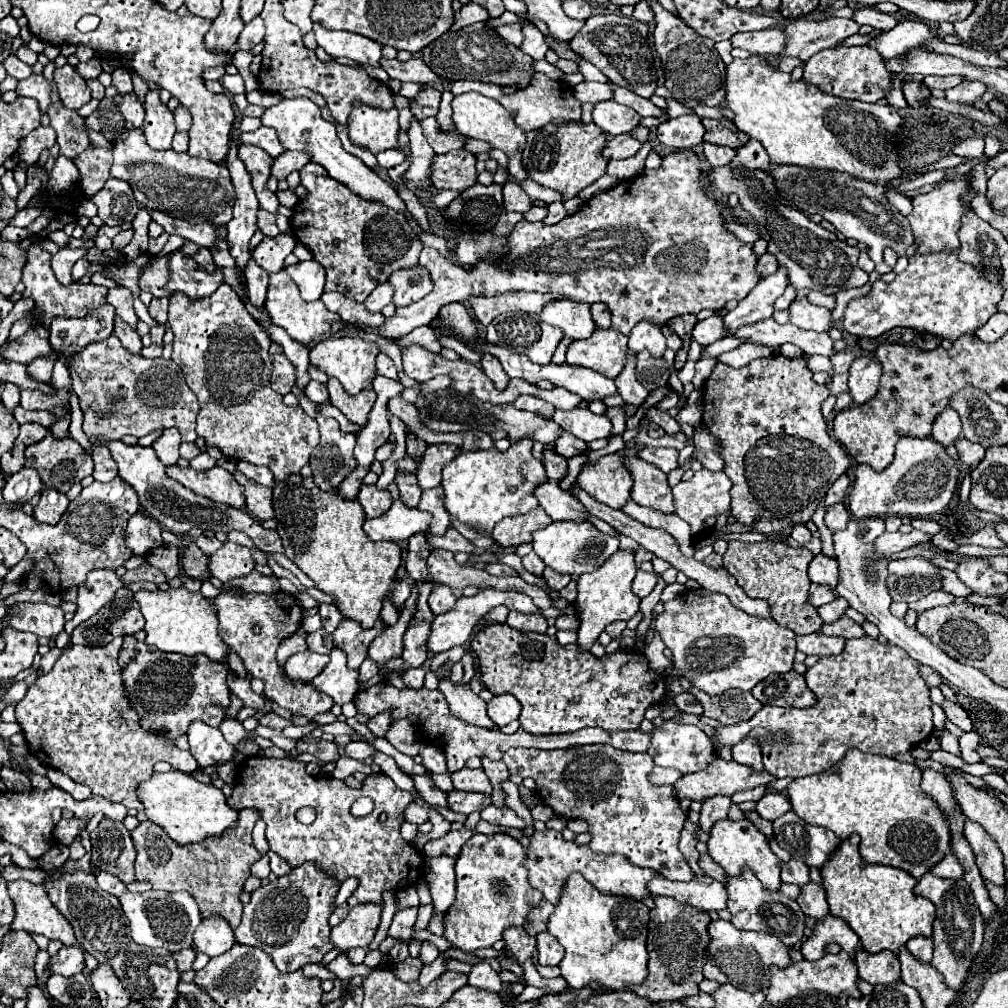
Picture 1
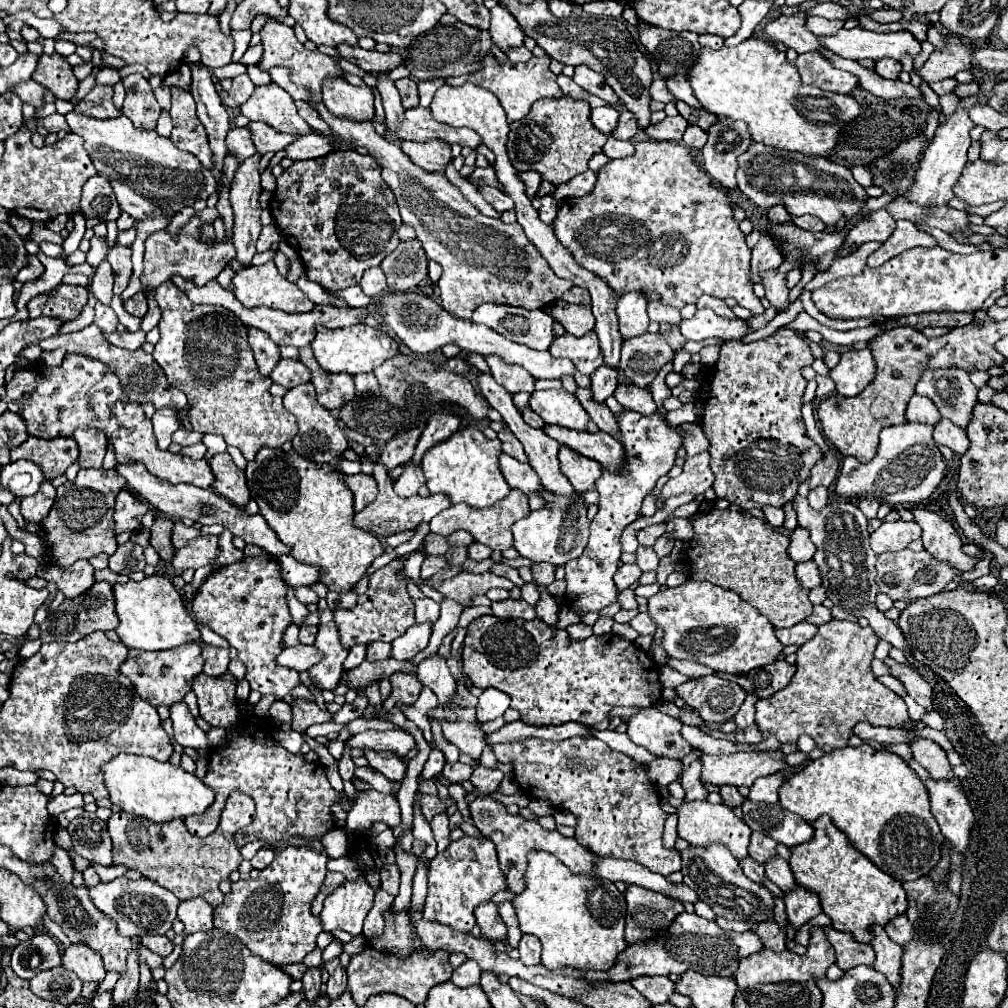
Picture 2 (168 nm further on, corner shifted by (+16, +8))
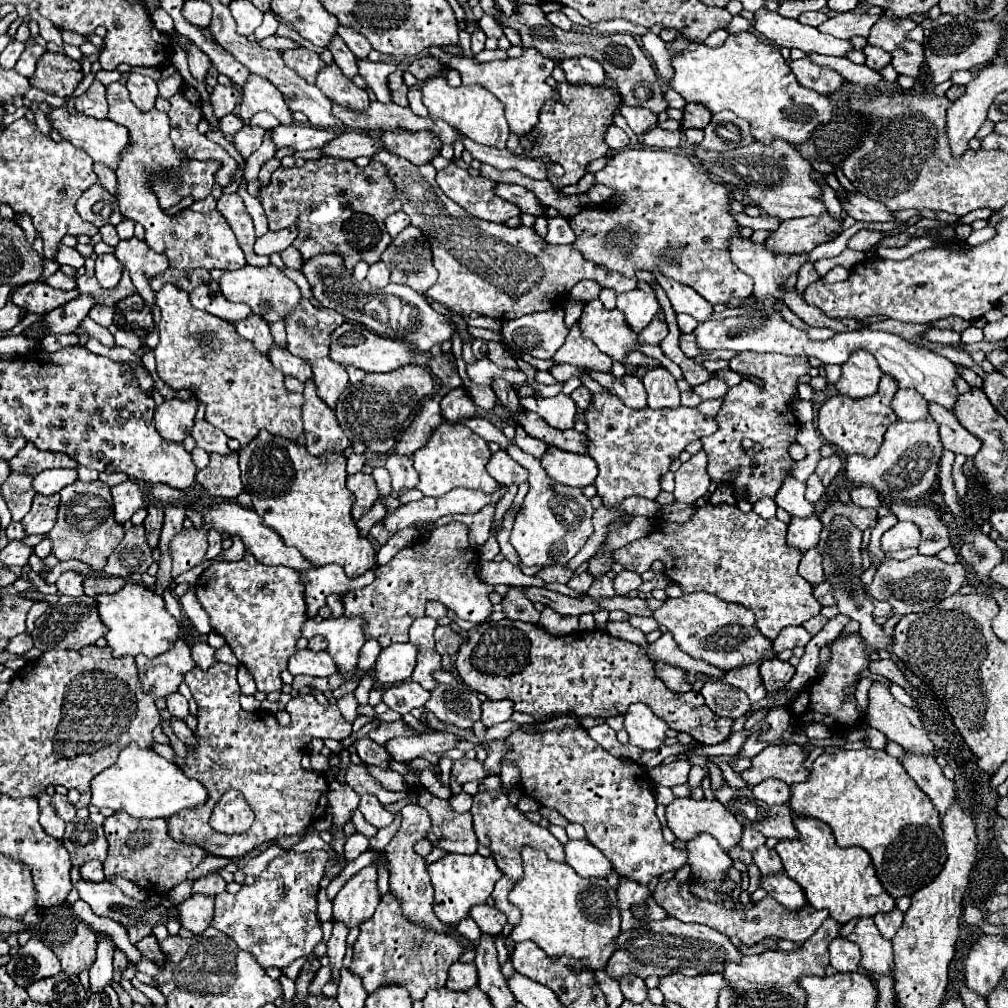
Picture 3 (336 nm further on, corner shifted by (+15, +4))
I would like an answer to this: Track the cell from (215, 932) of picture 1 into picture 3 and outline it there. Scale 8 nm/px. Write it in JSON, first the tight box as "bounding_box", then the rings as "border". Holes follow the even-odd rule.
{"bounding_box":[177,894,213,934],"border":[[[193,894],[177,906],[181,914],[181,926],[193,934],[201,934],[213,918],[213,898],[207,894]]]}

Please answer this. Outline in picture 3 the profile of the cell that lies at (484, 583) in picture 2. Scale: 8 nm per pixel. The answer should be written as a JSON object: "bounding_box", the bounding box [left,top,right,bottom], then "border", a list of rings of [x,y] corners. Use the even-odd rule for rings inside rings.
{"bounding_box":[343,522,493,648],"border":[[[449,522],[399,550],[385,566],[377,566],[375,580],[361,590],[349,592],[343,604],[345,616],[363,616],[367,620],[365,636],[377,638],[387,648],[393,642],[405,642],[409,638],[409,626],[415,618],[425,616],[425,604],[429,600],[445,604],[459,618],[473,624],[485,622],[493,612],[493,604],[489,602],[491,592],[493,586],[477,578],[477,552],[467,544],[467,526]]]}

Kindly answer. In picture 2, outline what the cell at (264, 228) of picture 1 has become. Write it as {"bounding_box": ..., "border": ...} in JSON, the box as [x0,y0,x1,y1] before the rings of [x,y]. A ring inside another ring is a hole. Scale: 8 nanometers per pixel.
{"bounding_box":[230,154,262,268],"border":[[[254,154],[240,166],[234,174],[230,188],[230,202],[234,208],[234,236],[232,244],[236,248],[236,260],[246,268],[256,254],[256,240],[262,230],[260,222],[260,172],[258,172],[260,154]]]}

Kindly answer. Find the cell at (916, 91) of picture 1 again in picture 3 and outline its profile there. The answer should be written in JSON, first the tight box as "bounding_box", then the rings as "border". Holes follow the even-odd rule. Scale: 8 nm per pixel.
{"bounding_box":[863,44,891,72],"border":[[[867,44],[867,46],[863,48],[863,54],[865,54],[865,58],[867,58],[865,64],[867,64],[871,70],[877,70],[877,72],[891,62],[891,54],[889,54],[889,52],[885,52],[883,48],[871,46],[871,44]]]}

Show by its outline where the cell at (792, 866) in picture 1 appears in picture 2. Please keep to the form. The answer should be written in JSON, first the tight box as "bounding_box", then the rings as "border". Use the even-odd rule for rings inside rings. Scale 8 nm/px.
{"bounding_box":[748,832,778,864],"border":[[[752,832],[748,850],[750,850],[750,856],[752,856],[756,862],[764,864],[764,862],[768,862],[768,858],[776,858],[776,856],[778,856],[776,846],[778,846],[776,840],[768,838],[766,834],[762,834],[762,832]]]}

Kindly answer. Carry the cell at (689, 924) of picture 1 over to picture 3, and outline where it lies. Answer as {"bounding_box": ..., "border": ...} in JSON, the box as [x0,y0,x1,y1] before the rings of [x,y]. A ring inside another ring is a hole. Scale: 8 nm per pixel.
{"bounding_box":[617,878,667,932],"border":[[[619,878],[617,900],[621,910],[621,932],[639,928],[645,922],[663,920],[667,916],[665,910],[661,910],[661,906],[657,906],[657,902],[651,898],[649,888],[629,878]]]}

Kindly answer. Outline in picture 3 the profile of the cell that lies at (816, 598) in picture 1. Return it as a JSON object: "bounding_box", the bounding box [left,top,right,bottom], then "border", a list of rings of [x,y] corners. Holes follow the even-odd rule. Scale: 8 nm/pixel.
{"bounding_box":[799,546,825,584],"border":[[[817,546],[811,548],[811,550],[807,550],[807,552],[803,554],[803,558],[801,558],[799,574],[801,574],[807,582],[811,582],[811,584],[821,584],[821,582],[825,580],[823,568],[821,568],[821,560],[823,560],[823,558],[821,558]]]}

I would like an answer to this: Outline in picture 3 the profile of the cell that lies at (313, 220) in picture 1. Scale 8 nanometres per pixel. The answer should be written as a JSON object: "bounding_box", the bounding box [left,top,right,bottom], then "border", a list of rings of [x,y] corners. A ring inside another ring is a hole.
{"bounding_box":[259,156,401,270],"border":[[[331,156],[307,160],[301,168],[277,168],[271,174],[269,184],[261,186],[259,202],[265,208],[269,230],[275,232],[289,226],[299,228],[295,248],[301,252],[303,260],[321,252],[337,252],[345,258],[347,270],[353,270],[361,260],[375,264],[381,258],[391,242],[383,220],[401,210],[395,186],[381,162],[371,160],[369,166],[359,168],[353,160]],[[327,202],[339,202],[341,212],[333,220],[327,216]]]}

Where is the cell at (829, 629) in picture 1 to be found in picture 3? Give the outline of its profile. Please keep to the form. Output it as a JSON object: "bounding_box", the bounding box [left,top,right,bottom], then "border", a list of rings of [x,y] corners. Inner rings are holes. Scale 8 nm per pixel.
{"bounding_box":[803,616,827,636],"border":[[[815,616],[815,618],[811,618],[811,620],[807,620],[807,622],[803,622],[803,628],[807,630],[807,632],[811,632],[811,636],[815,636],[823,626],[827,624],[827,618],[825,616]]]}

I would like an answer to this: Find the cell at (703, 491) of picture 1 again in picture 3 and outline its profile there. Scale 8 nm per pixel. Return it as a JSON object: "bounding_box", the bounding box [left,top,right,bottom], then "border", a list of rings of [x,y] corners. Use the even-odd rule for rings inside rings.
{"bounding_box":[675,450,709,504],"border":[[[699,450],[691,460],[683,462],[675,472],[675,502],[693,504],[697,498],[705,496],[709,490],[709,474],[707,474],[707,454]]]}

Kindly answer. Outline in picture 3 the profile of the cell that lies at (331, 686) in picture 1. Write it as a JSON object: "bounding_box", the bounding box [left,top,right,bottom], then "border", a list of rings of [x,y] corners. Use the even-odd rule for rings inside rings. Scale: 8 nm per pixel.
{"bounding_box":[303,616,365,674],"border":[[[339,616],[339,618],[329,618],[323,620],[319,626],[313,618],[309,618],[303,624],[303,637],[313,638],[321,635],[327,642],[329,648],[327,652],[335,660],[337,668],[341,674],[355,670],[359,650],[365,644],[365,620],[363,618],[349,618],[349,616]]]}

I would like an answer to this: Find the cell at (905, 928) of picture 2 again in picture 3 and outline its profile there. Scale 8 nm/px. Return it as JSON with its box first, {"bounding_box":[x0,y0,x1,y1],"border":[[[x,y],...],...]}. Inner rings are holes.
{"bounding_box":[873,908,903,940],"border":[[[893,908],[891,912],[885,912],[885,914],[875,914],[873,916],[875,920],[875,926],[879,928],[881,936],[891,940],[895,936],[895,932],[901,928],[903,924],[903,912],[899,912],[897,908]]]}

